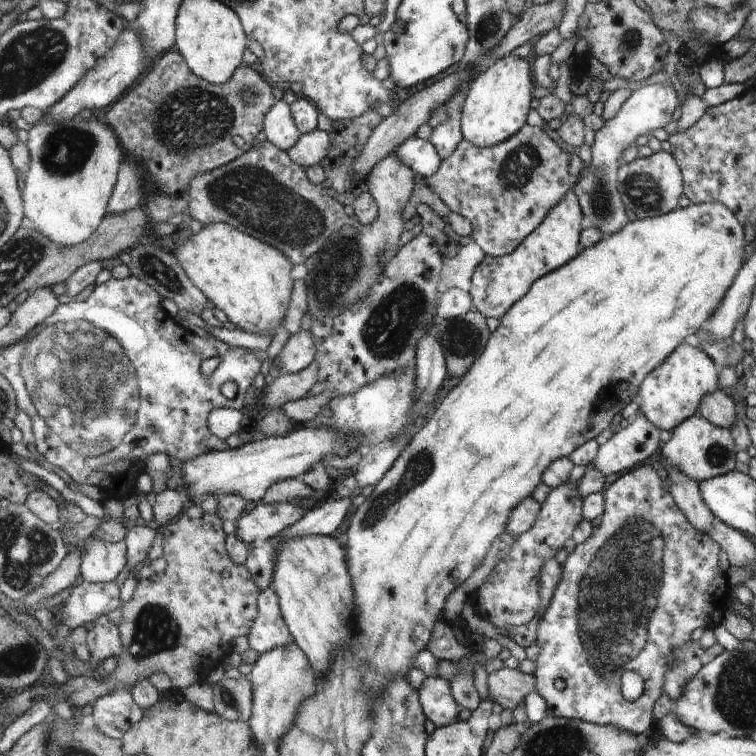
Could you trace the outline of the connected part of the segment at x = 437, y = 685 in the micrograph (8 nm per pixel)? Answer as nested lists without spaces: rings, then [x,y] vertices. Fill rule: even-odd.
[[[426,677],[419,690],[423,712],[437,726],[443,727],[456,721],[462,710],[451,693],[449,680],[443,677]]]

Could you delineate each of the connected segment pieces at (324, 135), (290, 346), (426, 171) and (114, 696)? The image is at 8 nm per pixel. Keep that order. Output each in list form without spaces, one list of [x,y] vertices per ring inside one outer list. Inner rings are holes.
[[[318,128],[304,133],[294,148],[289,148],[289,156],[305,170],[314,165],[320,165],[328,154],[330,137],[326,131]]]
[[[302,329],[292,334],[278,356],[282,360],[282,372],[295,373],[309,367],[317,356],[313,334]]]
[[[416,136],[410,137],[400,147],[396,147],[395,155],[405,165],[409,165],[416,175],[425,177],[433,175],[442,164],[442,158],[430,140]]]
[[[120,687],[105,694],[92,708],[94,715],[90,718],[93,725],[109,737],[120,740],[134,725],[142,722],[146,711],[128,687]]]

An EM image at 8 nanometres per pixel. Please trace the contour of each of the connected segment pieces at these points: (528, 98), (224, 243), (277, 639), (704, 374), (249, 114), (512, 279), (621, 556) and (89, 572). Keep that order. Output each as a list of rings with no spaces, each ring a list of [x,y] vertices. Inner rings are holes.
[[[504,55],[470,81],[461,111],[463,139],[479,147],[500,144],[512,138],[526,124],[532,102],[532,66],[524,57]]]
[[[214,223],[202,228],[185,244],[178,244],[175,252],[193,281],[206,293],[210,306],[220,308],[234,326],[260,335],[274,334],[278,330],[286,316],[294,286],[294,280],[288,276],[294,268],[294,263],[280,249],[258,240],[257,237],[240,232],[229,224]]]
[[[272,586],[260,590],[256,622],[247,637],[249,648],[259,655],[272,651],[277,646],[287,645],[293,640],[281,613],[280,597]]]
[[[682,342],[677,350],[670,354],[670,360],[654,368],[654,372],[650,373],[650,380],[642,384],[642,392],[638,392],[641,414],[661,431],[674,430],[680,423],[698,414],[704,396],[718,389],[718,378],[713,360],[697,346]]]
[[[174,48],[160,57],[148,75],[132,87],[108,110],[106,122],[119,134],[127,157],[140,159],[148,168],[148,178],[160,192],[172,196],[186,196],[191,180],[205,172],[224,166],[237,159],[254,144],[254,138],[262,130],[264,114],[274,108],[276,100],[268,82],[254,70],[254,66],[242,65],[234,71],[230,80],[215,85],[198,76],[189,65],[186,57]],[[250,89],[255,94],[254,101],[247,101],[243,92]]]
[[[572,191],[550,216],[546,215],[546,224],[518,248],[518,252],[509,252],[508,255],[493,257],[486,255],[480,264],[476,266],[471,276],[470,296],[473,300],[473,310],[481,312],[486,318],[502,318],[507,312],[520,301],[532,286],[549,272],[569,263],[581,252],[581,232],[584,230],[584,213],[581,211],[580,200]]]
[[[648,464],[629,470],[612,482],[603,492],[605,498],[605,511],[602,513],[601,524],[593,529],[592,534],[584,542],[578,543],[574,550],[568,553],[563,563],[564,578],[557,587],[556,594],[549,604],[549,608],[542,616],[537,626],[537,644],[540,646],[540,655],[535,668],[535,691],[544,697],[548,705],[547,714],[553,717],[566,717],[567,719],[583,720],[589,723],[601,725],[614,725],[636,736],[644,737],[653,731],[655,721],[652,718],[654,702],[662,696],[666,671],[673,662],[672,650],[681,647],[690,641],[690,634],[696,628],[714,629],[722,622],[724,612],[728,610],[728,604],[733,604],[733,585],[728,584],[728,578],[718,568],[718,552],[720,548],[704,533],[701,533],[682,512],[669,491],[666,481],[660,479],[654,468]],[[626,670],[634,670],[639,676],[639,683],[633,691],[625,688],[621,676]]]
[[[90,537],[83,546],[83,578],[93,583],[109,583],[120,578],[129,563],[129,545],[126,541],[111,543]]]

